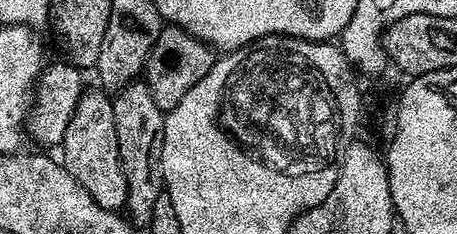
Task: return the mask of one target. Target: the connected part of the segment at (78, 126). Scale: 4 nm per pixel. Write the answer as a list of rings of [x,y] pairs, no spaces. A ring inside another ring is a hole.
[[[104,90],[97,92],[82,91],[75,106],[75,114],[67,122],[65,137],[60,147],[65,148],[63,163],[69,172],[81,183],[83,190],[99,202],[99,206],[110,210],[121,210],[126,207],[127,182],[124,180],[120,166],[119,143],[115,134],[115,114],[110,93]]]

